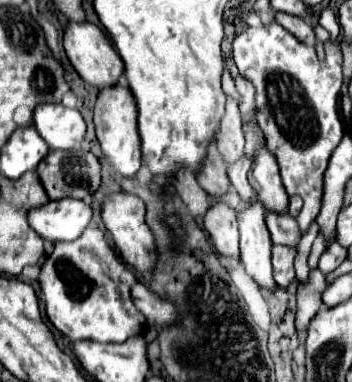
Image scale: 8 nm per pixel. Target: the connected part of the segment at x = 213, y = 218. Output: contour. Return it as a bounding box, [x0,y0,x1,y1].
[204,202,238,260]

